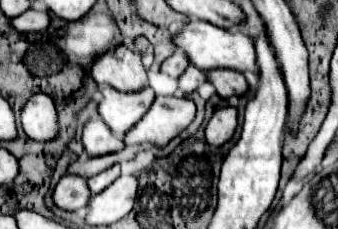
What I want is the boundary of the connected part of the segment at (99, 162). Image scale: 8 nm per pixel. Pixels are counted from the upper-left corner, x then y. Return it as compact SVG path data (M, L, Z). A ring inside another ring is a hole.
M126 147L124 151L120 153L112 153L112 155L106 155L106 157L88 157L88 159L78 159L76 163L72 163L68 167L68 173L84 173L84 177L92 177L104 169L108 169L112 163L120 163L124 159L132 159L134 155L138 153L138 149L132 149L132 147Z

